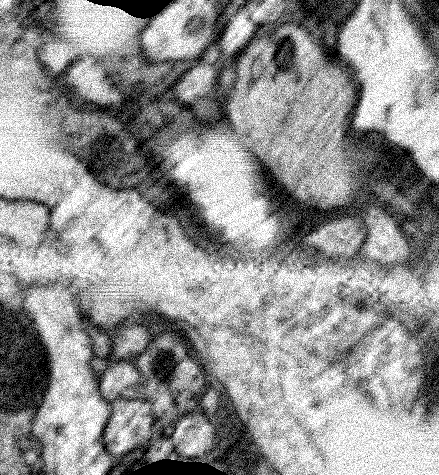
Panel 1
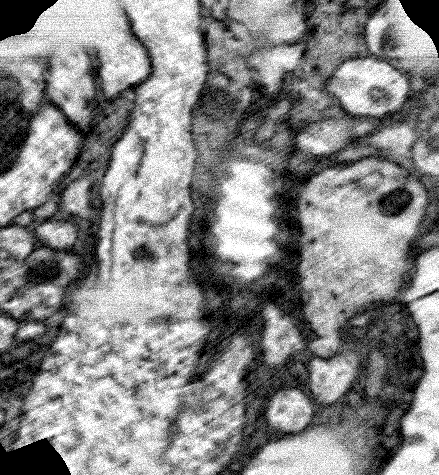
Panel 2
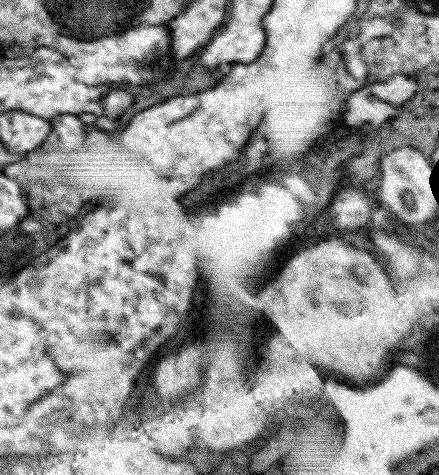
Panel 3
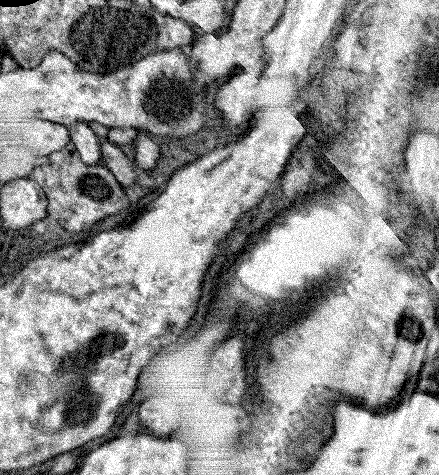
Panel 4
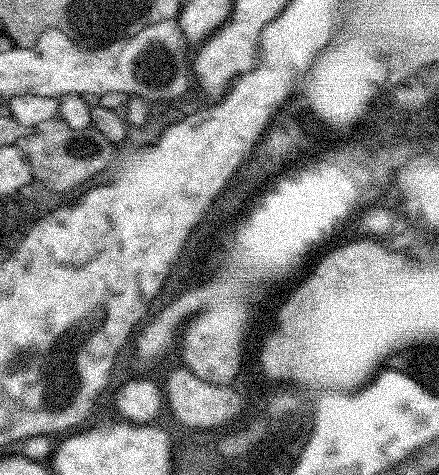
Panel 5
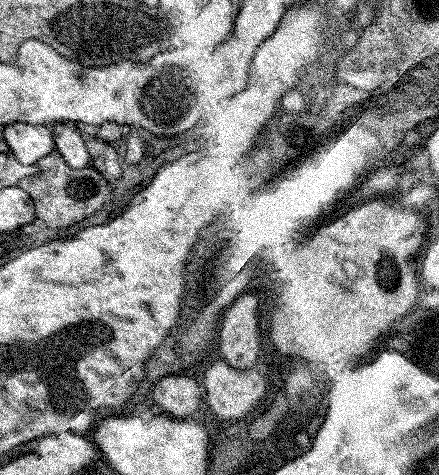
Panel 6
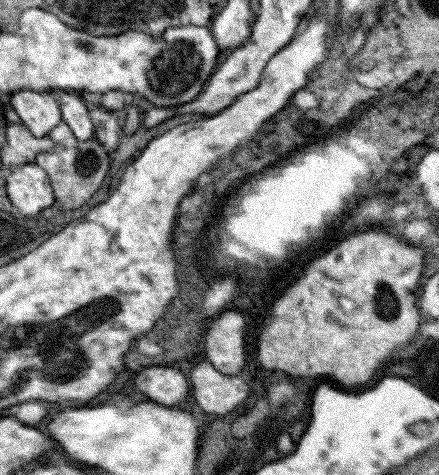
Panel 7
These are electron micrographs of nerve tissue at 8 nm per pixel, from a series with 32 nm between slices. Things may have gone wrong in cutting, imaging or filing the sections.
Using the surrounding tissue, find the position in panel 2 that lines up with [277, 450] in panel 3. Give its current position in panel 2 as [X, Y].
[375, 372]

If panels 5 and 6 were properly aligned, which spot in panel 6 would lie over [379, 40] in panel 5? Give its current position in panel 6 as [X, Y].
[374, 55]

